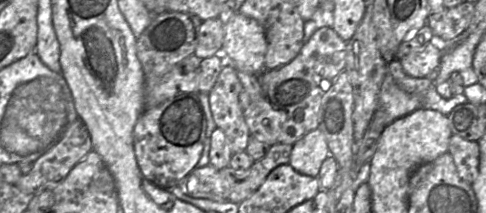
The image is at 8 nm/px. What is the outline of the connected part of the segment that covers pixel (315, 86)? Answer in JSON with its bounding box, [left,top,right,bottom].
[243,27,346,146]

